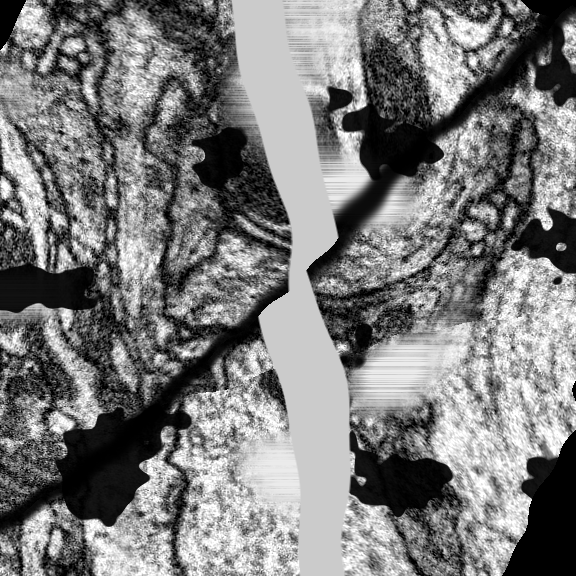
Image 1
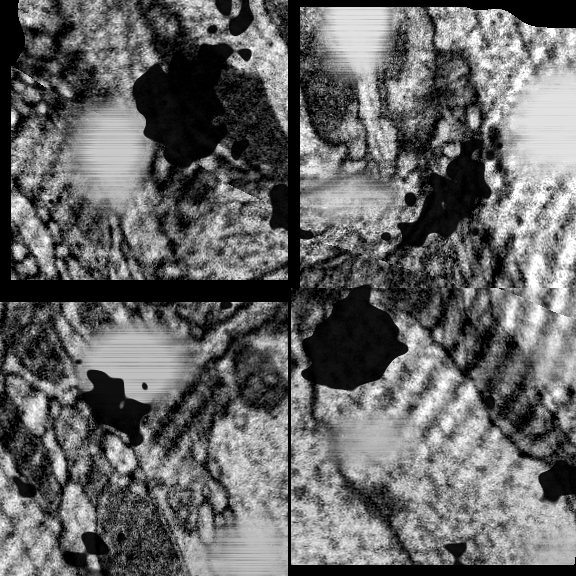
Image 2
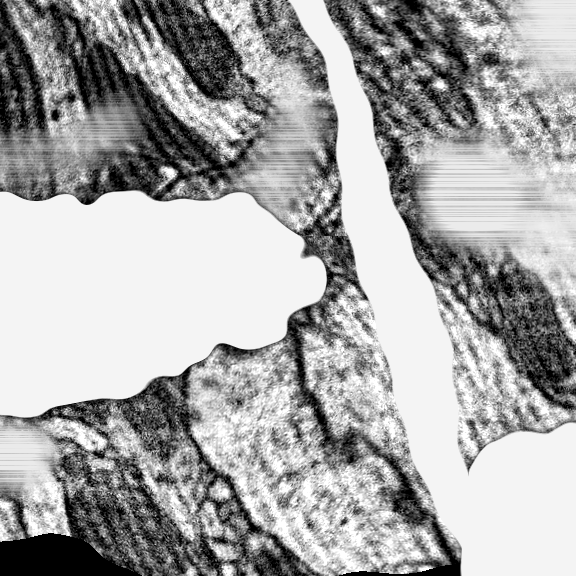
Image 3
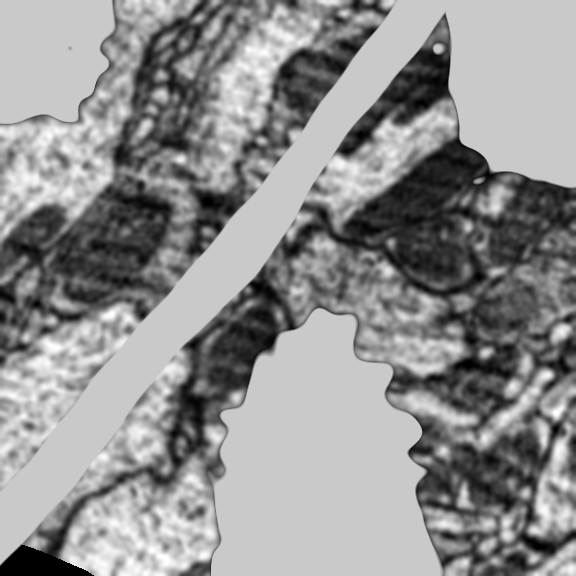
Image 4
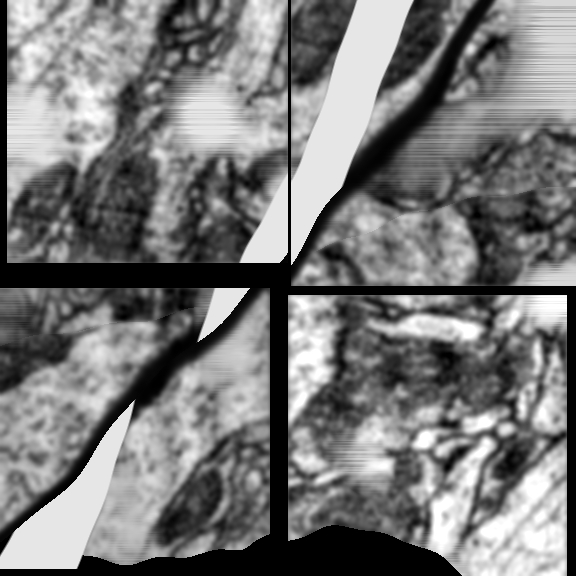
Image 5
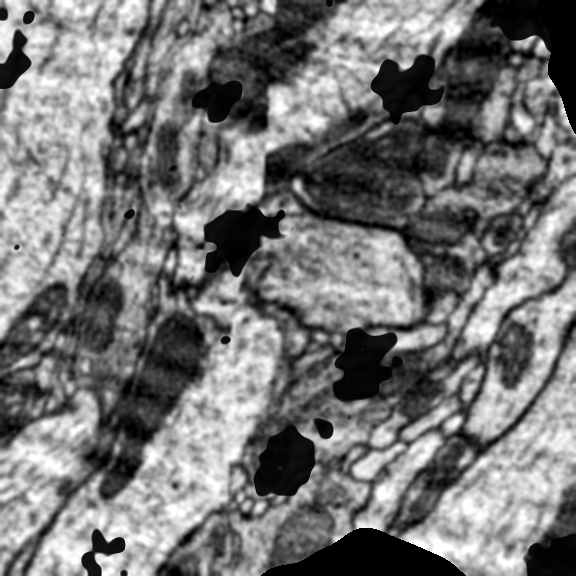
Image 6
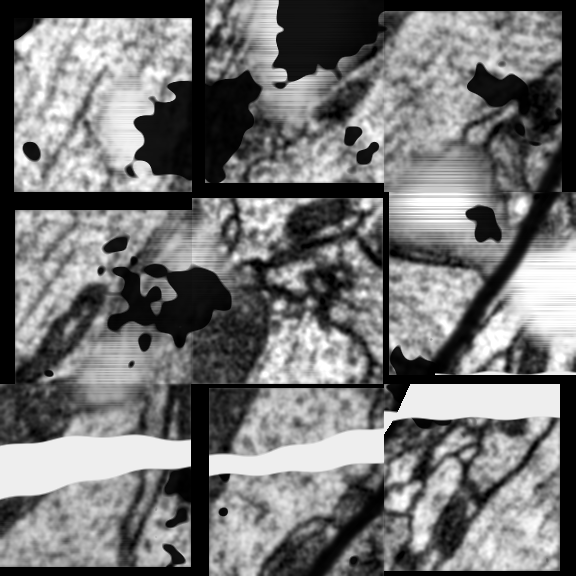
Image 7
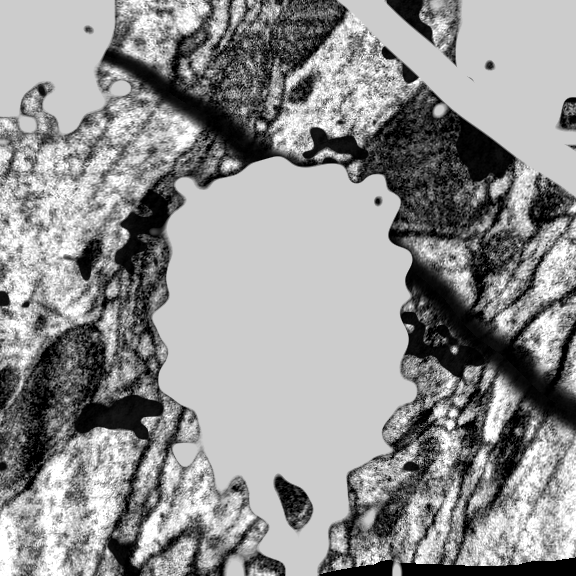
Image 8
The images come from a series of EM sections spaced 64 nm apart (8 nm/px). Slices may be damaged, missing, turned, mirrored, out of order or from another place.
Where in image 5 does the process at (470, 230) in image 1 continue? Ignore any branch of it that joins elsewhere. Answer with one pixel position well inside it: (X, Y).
(173, 58)

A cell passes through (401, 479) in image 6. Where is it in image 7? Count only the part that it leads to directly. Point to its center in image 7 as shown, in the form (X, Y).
(441, 487)

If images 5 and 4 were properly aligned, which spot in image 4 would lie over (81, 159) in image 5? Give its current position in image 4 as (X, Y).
(82, 199)

